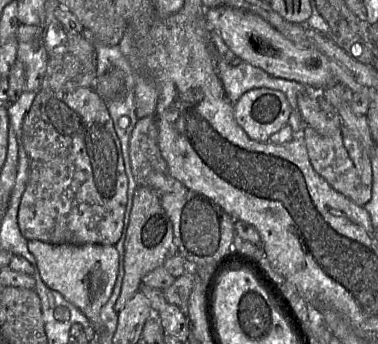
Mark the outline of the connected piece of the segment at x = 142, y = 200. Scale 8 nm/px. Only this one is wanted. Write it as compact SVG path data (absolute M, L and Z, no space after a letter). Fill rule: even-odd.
M137 185L134 191L124 249L124 276L120 295L114 304L116 313L139 291L142 278L147 273L163 266L166 259L177 254L172 223L157 194L147 187Z

